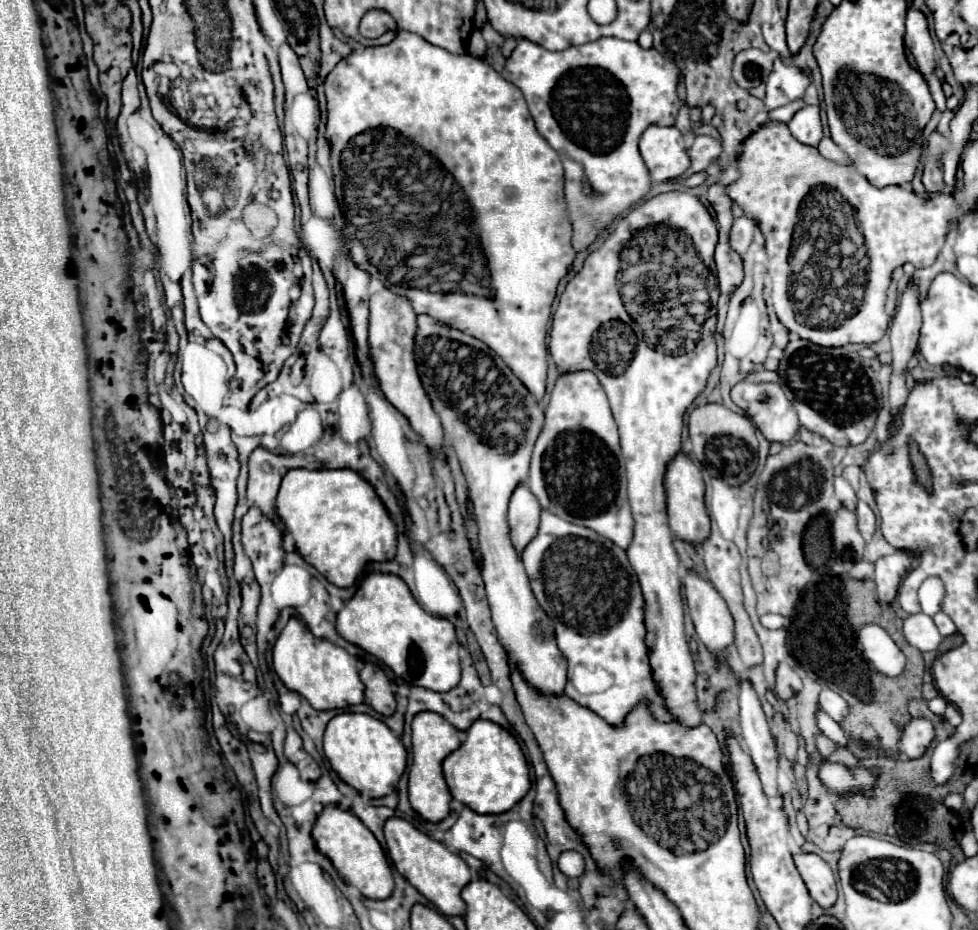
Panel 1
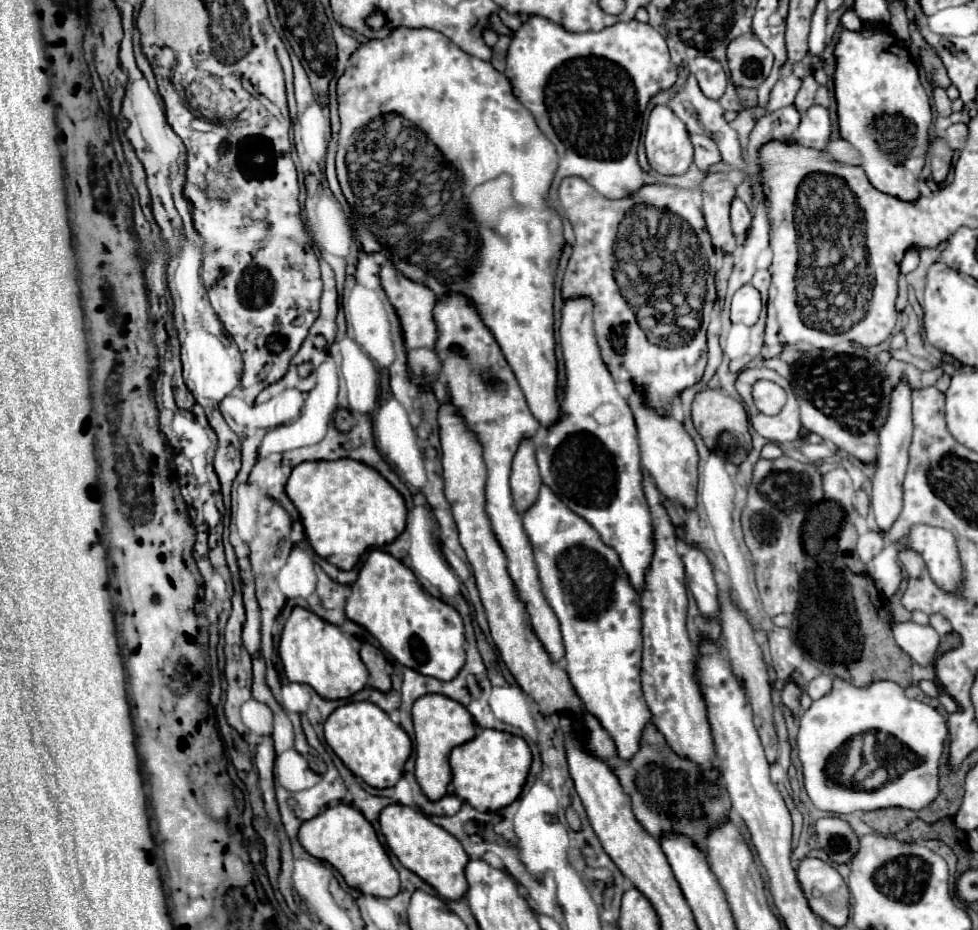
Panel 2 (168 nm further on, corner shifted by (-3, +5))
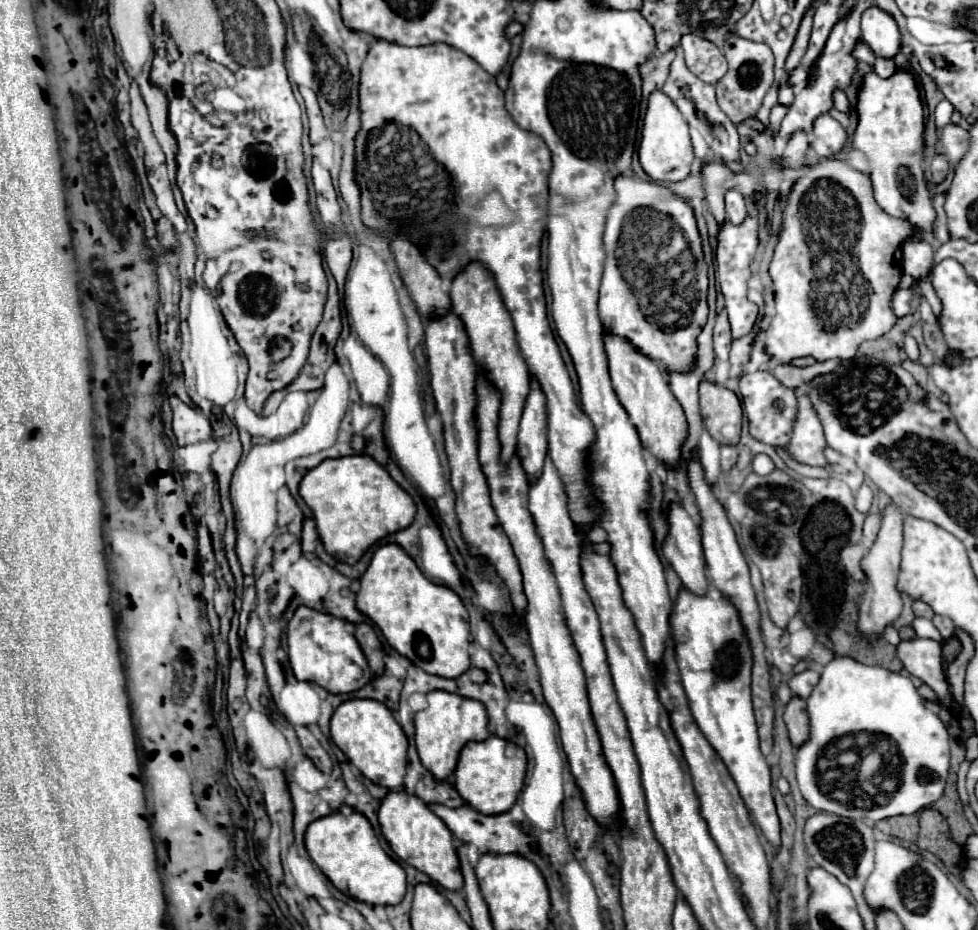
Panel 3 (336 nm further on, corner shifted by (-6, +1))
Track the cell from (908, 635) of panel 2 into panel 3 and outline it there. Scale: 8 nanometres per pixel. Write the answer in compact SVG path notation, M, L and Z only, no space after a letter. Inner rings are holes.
M914 638L900 642L898 646L898 658L902 660L904 668L920 678L924 684L928 684L936 694L938 700L944 700L950 696L950 684L942 668L942 646L936 640L926 638Z

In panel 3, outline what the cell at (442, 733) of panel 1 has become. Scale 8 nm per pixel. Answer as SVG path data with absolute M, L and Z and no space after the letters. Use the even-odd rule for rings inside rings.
M446 690L428 692L428 708L420 710L414 718L416 724L416 747L422 764L434 774L436 780L446 780L454 772L456 760L464 744L486 740L488 732L488 714L482 702L472 698L462 698Z

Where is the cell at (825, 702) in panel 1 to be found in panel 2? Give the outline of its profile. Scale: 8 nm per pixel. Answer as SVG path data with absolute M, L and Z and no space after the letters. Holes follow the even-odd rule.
M817 676L811 684L809 684L809 690L807 690L807 694L811 696L811 700L815 700L815 698L821 698L823 694L829 694L831 692L831 678L829 676Z

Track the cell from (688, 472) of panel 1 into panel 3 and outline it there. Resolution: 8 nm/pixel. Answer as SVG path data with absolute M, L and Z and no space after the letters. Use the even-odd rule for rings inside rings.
M604 332L604 348L614 392L620 404L626 408L632 424L636 426L642 444L646 444L646 448L666 466L676 466L680 460L680 446L686 440L686 418L670 390L662 364L646 358L646 354L634 350L626 338L618 338L616 334Z

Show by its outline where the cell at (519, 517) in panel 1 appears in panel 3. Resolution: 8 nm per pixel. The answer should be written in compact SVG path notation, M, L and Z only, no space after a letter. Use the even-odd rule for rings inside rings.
M530 378L530 392L524 402L520 432L518 432L518 456L532 480L542 472L544 458L548 454L546 438L546 396L536 378Z

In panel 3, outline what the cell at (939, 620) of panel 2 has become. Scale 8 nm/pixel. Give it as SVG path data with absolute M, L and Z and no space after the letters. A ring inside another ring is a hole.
M934 616L934 618L932 618L932 624L940 630L940 634L942 634L944 640L948 640L948 638L954 634L954 624L952 624L952 620L946 618L946 616Z

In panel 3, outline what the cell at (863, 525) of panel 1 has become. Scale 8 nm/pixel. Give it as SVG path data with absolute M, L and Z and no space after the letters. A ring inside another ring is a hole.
M862 484L856 494L856 508L866 514L870 512L870 506L872 506L872 488L868 484Z

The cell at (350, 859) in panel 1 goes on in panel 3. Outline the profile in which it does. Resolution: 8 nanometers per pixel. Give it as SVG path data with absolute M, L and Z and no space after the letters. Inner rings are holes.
M332 812L324 818L314 820L308 830L306 830L306 850L310 854L310 858L316 862L316 866L328 876L328 880L336 886L336 890L340 890L342 894L352 896L354 900L366 902L366 904L398 904L404 898L406 892L406 872L404 868L394 862L380 846L370 822L360 814L360 812L352 812L348 816L344 816L342 812Z

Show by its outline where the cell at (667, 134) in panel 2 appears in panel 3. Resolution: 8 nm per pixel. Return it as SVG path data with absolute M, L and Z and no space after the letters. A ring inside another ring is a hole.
M654 90L648 96L648 108L642 124L638 158L640 158L642 170L654 182L680 182L690 174L694 152L692 152L690 134L688 134L688 124L680 114L680 110L674 106L674 102L662 90Z

